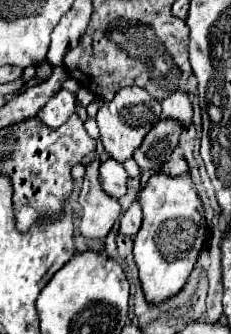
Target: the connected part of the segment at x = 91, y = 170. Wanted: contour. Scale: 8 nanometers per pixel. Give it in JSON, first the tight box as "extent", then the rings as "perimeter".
{"extent":[79,161,121,239],"perimeter":[[[91,161],[85,165],[83,189],[79,195],[79,203],[83,207],[83,215],[79,221],[79,231],[85,239],[103,239],[113,229],[115,221],[121,215],[121,205],[117,199],[109,197],[99,187],[99,165],[101,161]]]}

